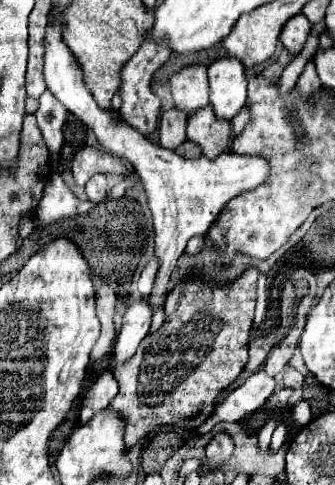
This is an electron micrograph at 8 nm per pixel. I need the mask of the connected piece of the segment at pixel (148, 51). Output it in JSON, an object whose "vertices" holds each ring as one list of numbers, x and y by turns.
{"vertices":[[143,41,143,45,139,47,139,51,125,63,123,71,121,71,121,99,123,105,119,109,123,121,131,127,135,127,139,133,149,135,157,129,157,121,159,121,159,97,151,93,151,77,153,73,169,59,167,49,163,49,163,45,155,45,155,41]]}

